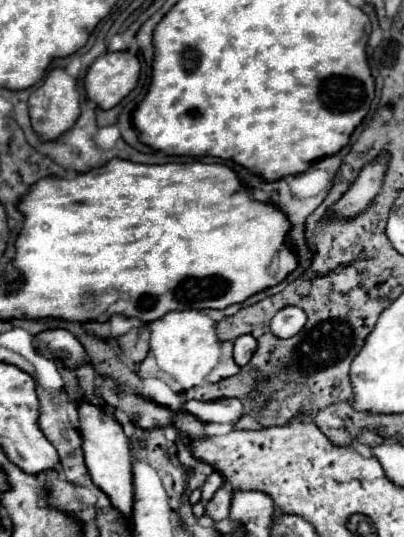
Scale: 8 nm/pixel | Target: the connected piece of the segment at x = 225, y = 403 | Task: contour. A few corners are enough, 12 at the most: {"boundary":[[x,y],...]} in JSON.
{"boundary":[[239,399],[187,401],[185,409],[207,423],[235,425]]}

